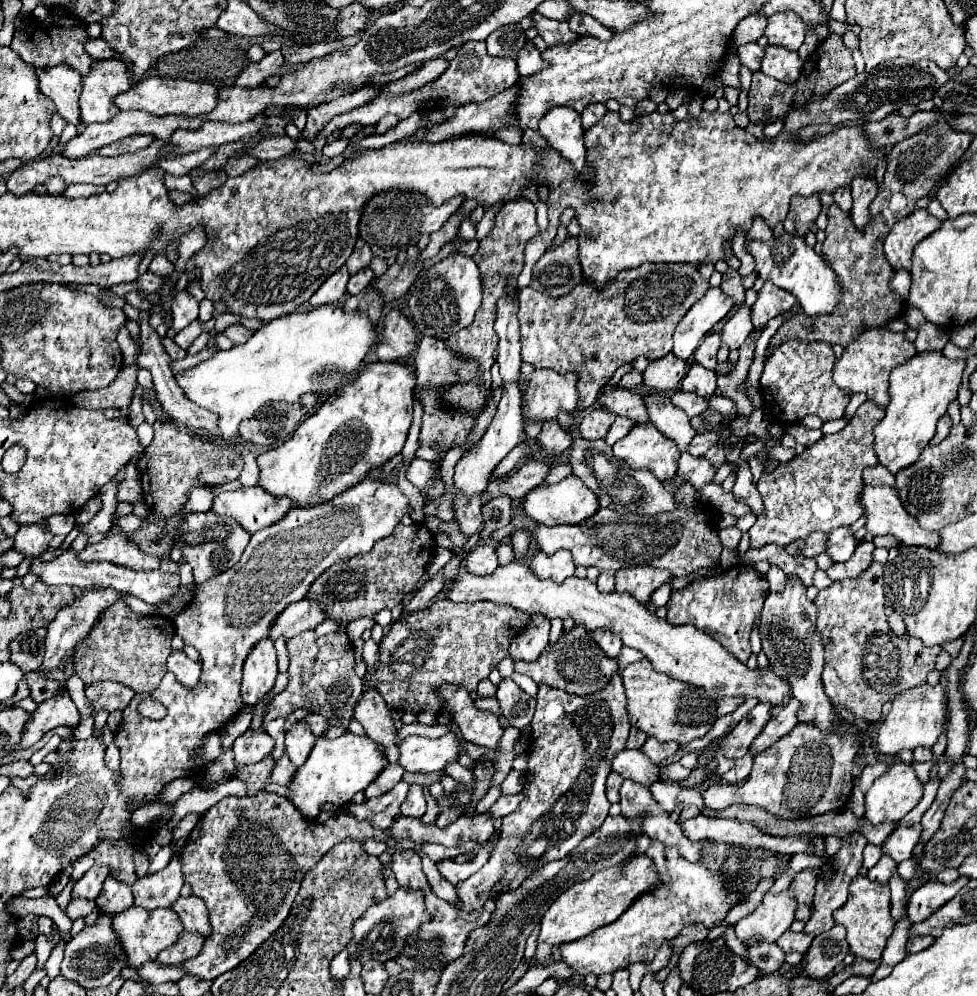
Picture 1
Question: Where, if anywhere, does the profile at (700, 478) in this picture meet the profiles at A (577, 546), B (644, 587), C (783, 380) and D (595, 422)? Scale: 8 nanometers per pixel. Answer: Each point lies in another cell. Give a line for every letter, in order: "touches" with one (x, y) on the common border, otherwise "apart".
A: touches (690, 484)
B: apart
C: apart
D: apart

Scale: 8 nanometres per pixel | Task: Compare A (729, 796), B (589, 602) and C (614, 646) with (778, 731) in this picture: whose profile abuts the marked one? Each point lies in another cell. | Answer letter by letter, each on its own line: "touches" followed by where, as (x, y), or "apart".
A: touches (776, 741)
B: touches (783, 708)
C: apart

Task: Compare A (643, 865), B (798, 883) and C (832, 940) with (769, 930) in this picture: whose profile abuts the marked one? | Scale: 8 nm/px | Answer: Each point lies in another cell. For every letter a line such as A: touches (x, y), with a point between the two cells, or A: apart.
A: apart
B: touches (795, 901)
C: apart

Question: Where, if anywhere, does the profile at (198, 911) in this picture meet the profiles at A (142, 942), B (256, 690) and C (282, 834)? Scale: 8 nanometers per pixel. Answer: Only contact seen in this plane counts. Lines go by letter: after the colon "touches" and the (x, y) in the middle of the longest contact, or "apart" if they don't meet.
A: touches (178, 917)
B: apart
C: touches (206, 910)

